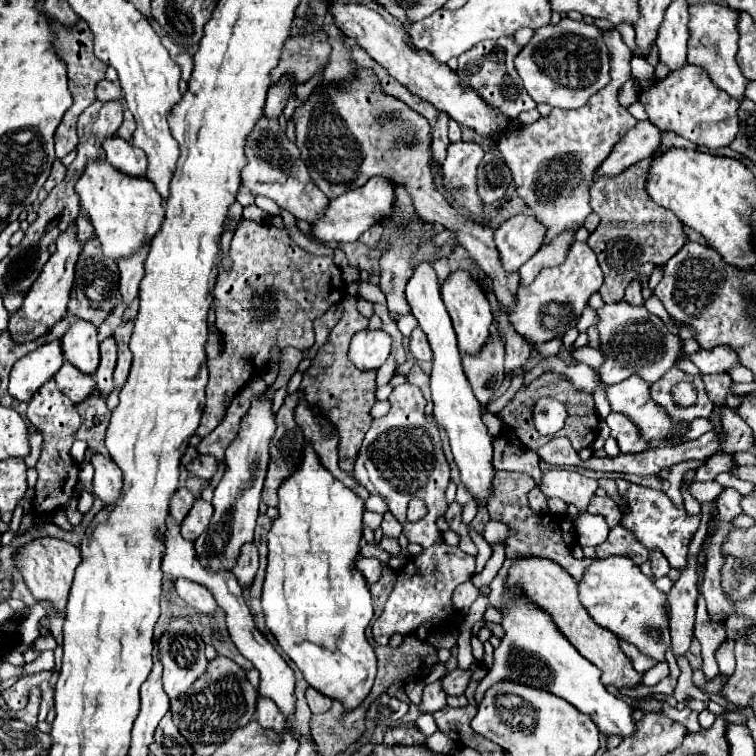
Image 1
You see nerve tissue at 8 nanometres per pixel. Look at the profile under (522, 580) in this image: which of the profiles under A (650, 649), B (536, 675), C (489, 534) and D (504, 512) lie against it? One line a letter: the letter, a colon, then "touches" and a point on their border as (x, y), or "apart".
A: touches (591, 616)
B: touches (559, 631)
C: apart
D: touches (551, 560)

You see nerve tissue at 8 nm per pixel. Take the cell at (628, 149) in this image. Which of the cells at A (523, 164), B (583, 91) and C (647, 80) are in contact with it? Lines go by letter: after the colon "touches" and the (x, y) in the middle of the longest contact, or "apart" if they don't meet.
A: touches (613, 147)
B: apart
C: apart

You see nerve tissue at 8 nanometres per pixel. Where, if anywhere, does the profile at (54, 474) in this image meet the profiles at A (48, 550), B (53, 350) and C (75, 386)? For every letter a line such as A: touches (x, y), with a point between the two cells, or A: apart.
A: apart
B: touches (40, 386)
C: touches (63, 392)

